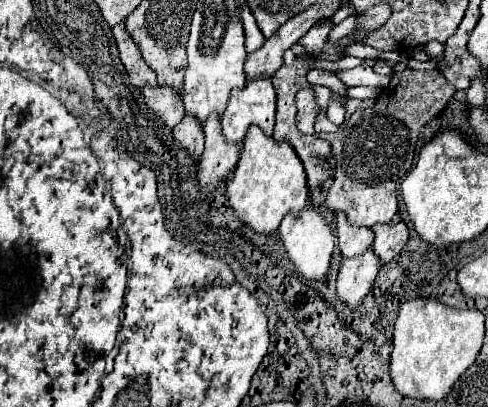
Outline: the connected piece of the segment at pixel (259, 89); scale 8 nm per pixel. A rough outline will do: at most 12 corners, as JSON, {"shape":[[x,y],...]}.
{"shape":[[258,76],[230,92],[224,136],[242,146],[250,124],[272,134],[276,92]]}

